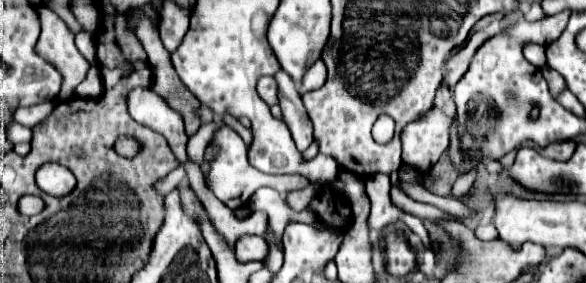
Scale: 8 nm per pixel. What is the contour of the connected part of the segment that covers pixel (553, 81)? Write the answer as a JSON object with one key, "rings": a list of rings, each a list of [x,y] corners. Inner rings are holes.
{"rings":[[[544,66],[544,68],[542,68],[542,74],[544,74],[544,78],[546,78],[548,86],[550,86],[550,94],[556,94],[556,90],[566,88],[566,86],[564,86],[564,80],[560,78],[560,74],[550,72],[550,70],[548,70],[548,66]]]}

